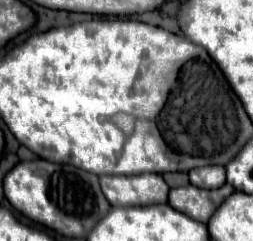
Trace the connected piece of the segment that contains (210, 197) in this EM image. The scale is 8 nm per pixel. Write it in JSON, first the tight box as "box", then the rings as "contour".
{"box":[168,184,234,222],"contour":[[[188,184],[188,186],[170,188],[168,204],[174,210],[178,210],[198,222],[208,222],[208,218],[216,210],[216,206],[232,192],[234,192],[232,186],[228,186],[228,184],[224,184],[222,188],[216,188],[216,190],[202,190],[202,188]]]}

